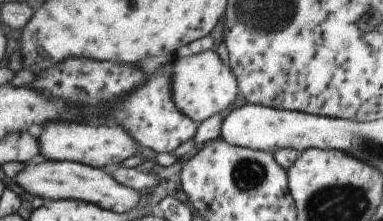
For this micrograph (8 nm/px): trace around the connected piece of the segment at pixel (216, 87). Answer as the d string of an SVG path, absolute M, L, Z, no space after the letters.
M205 50L185 57L176 54L169 64L170 77L172 77L170 79L172 103L182 115L187 115L188 119L197 124L212 115L228 111L234 105L234 101L239 99L238 85L230 71L230 66L224 65L213 50Z

